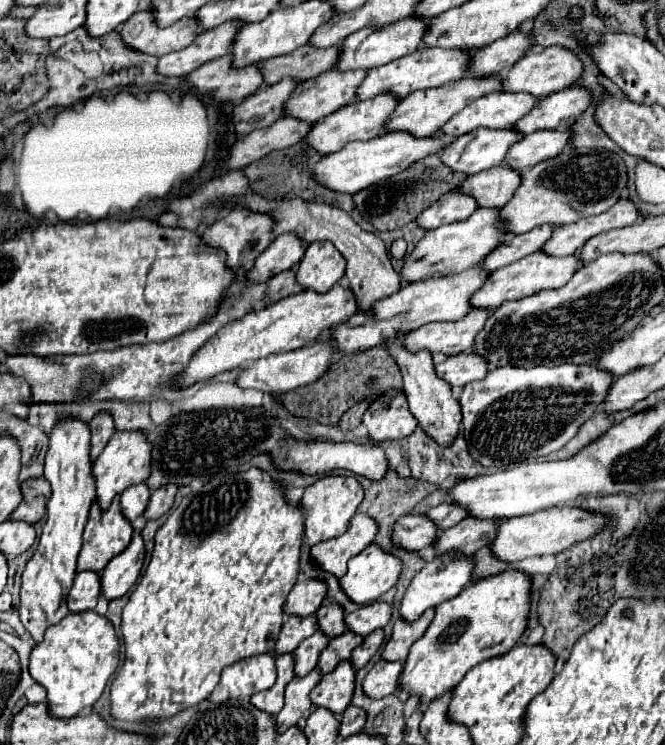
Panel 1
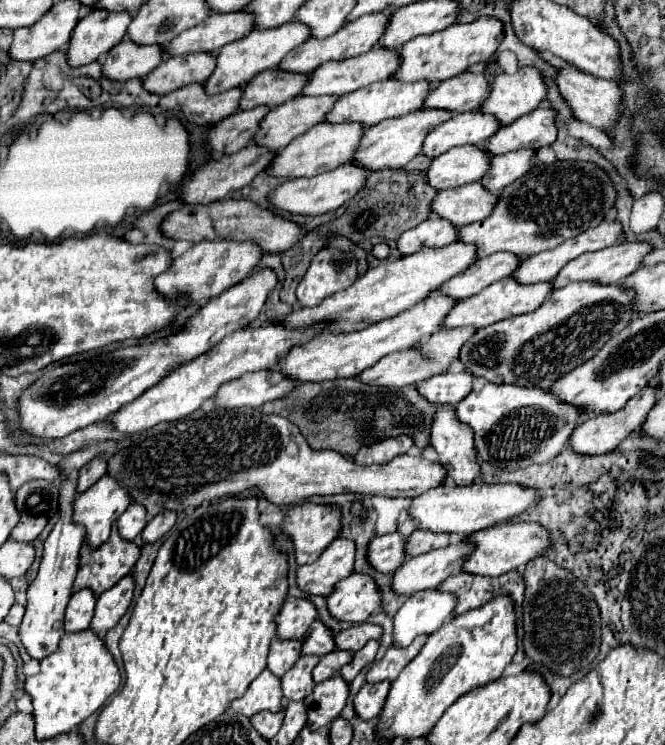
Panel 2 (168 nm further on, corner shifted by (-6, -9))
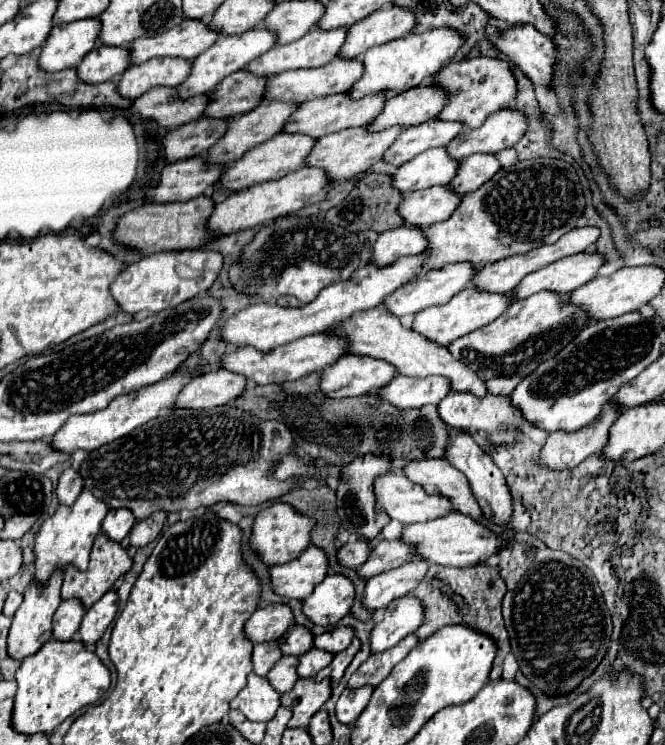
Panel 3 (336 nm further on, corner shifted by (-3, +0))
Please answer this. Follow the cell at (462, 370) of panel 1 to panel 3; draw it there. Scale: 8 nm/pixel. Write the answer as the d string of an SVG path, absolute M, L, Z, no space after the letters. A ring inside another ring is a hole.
M397 375L384 389L380 397L388 399L398 409L424 407L428 403L438 405L452 391L452 383L440 375L430 377L406 377Z

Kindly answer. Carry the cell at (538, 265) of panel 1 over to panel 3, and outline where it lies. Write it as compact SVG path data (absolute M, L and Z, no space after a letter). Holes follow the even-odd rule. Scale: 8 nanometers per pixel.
M466 287L458 295L454 295L448 303L428 307L428 309L420 311L414 319L412 329L418 331L420 335L440 343L440 345L450 345L460 335L466 335L466 333L470 333L478 327L484 327L486 323L498 319L510 305L512 305L512 295L510 293L490 293L490 291L480 291L480 289L474 289L474 287Z

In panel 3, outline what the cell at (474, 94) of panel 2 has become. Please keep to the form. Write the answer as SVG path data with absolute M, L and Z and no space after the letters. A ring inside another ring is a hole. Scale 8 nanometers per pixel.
M426 81L420 87L392 95L384 105L384 111L372 121L370 131L380 131L392 125L420 125L434 119L448 105L448 91L434 81Z

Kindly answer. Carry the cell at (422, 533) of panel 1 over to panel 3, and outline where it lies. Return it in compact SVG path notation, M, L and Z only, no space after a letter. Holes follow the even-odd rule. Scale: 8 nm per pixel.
M358 539L358 541L352 541L352 543L344 543L338 551L338 561L342 565L348 565L348 567L354 567L358 569L360 565L366 563L366 559L370 557L370 543L366 539Z

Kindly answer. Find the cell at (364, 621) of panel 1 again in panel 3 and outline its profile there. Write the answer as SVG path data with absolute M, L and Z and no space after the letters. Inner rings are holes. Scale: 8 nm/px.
M334 627L314 639L316 649L324 649L330 653L340 653L344 651L354 639L354 629L352 627Z

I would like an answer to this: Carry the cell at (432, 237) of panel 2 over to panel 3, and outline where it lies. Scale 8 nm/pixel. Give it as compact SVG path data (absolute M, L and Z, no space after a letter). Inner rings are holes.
M402 225L400 229L386 231L374 243L372 263L394 263L400 255L418 255L428 247L428 237L420 227Z

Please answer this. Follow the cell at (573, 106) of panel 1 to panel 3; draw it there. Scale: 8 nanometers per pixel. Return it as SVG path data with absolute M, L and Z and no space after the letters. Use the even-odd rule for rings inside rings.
M504 109L490 115L478 129L464 129L450 145L448 151L456 159L464 159L474 153L498 153L516 145L528 129L526 113L518 109Z

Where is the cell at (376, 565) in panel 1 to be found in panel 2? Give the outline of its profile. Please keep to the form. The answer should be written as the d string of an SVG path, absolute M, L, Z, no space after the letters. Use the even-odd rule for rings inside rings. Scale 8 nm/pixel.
M351 574L351 576L347 576L347 580L341 580L339 584L335 584L335 592L331 592L327 596L329 614L335 620L341 620L341 622L351 622L351 624L365 622L379 608L381 608L381 594L377 592L375 582L367 574Z

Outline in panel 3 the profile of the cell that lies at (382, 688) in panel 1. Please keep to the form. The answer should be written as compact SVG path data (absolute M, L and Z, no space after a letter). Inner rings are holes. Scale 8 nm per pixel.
M360 687L360 689L344 689L336 703L336 717L340 723L354 725L360 713L366 709L374 687Z

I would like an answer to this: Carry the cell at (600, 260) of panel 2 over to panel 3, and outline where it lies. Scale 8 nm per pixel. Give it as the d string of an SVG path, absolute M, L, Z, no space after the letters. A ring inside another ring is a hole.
M598 251L564 257L560 261L550 263L548 267L544 267L540 271L524 277L520 287L516 287L512 291L512 295L514 295L514 299L524 299L542 289L570 295L574 289L592 281L592 277L596 277L596 273L600 271L600 267L604 263L606 263L606 257Z

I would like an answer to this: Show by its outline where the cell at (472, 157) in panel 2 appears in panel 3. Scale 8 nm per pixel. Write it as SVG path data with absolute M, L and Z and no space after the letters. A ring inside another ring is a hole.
M446 147L428 149L394 173L394 187L402 193L412 193L432 185L446 185L456 177L458 167L460 161L450 157Z

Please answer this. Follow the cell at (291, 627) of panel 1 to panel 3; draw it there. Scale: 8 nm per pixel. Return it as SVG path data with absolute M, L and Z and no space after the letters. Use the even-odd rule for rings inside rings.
M264 641L254 645L252 653L252 663L254 663L254 673L258 675L268 675L272 665L282 657L280 643L278 641Z

